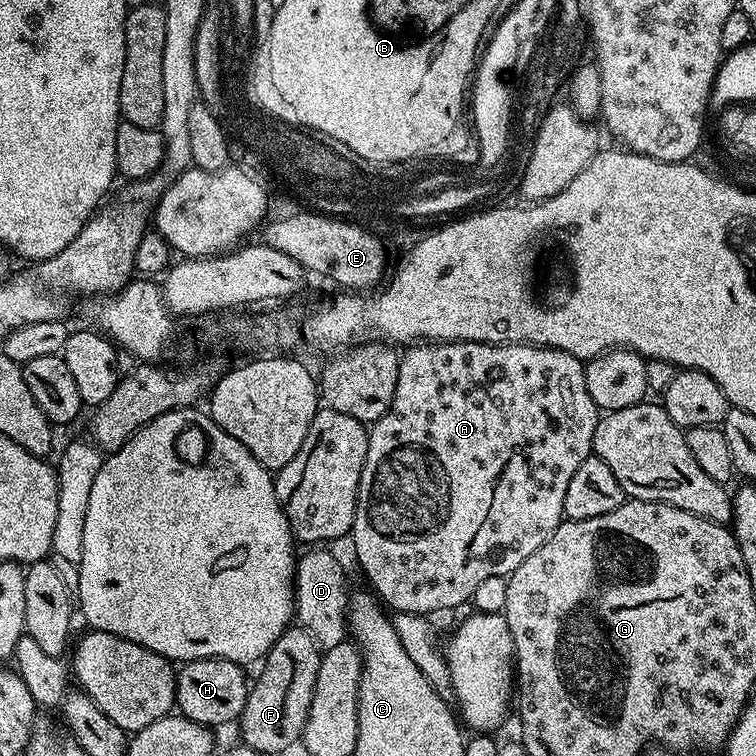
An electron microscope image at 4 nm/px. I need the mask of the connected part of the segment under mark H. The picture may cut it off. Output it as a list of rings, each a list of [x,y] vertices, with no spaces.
[[[206,658],[189,660],[181,668],[176,672],[175,707],[179,715],[209,726],[239,721],[250,687],[249,681],[244,681],[245,669],[241,665],[229,660]]]

